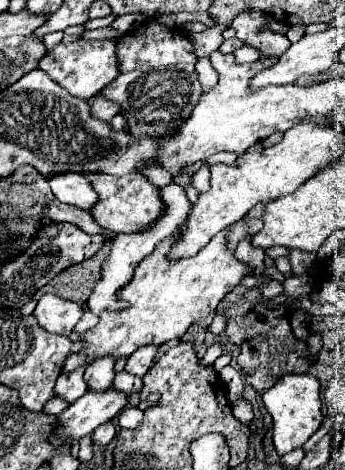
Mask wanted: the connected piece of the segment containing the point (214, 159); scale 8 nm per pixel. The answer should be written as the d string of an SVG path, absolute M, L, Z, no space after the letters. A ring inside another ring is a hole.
M219 152L205 159L206 165L211 166L212 164L232 164L238 158L237 154L233 152Z

